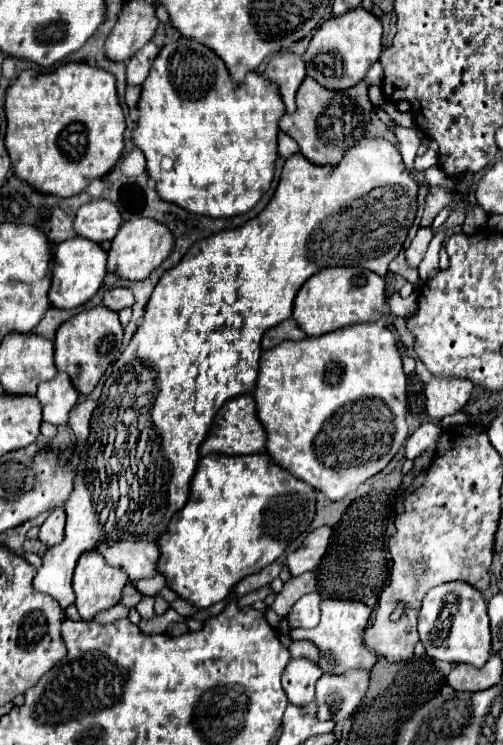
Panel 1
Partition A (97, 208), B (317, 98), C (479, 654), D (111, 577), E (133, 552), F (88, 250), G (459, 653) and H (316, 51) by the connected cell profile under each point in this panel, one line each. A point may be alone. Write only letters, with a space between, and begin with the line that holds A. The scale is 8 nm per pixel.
A
B
C G
D
E
F
H

